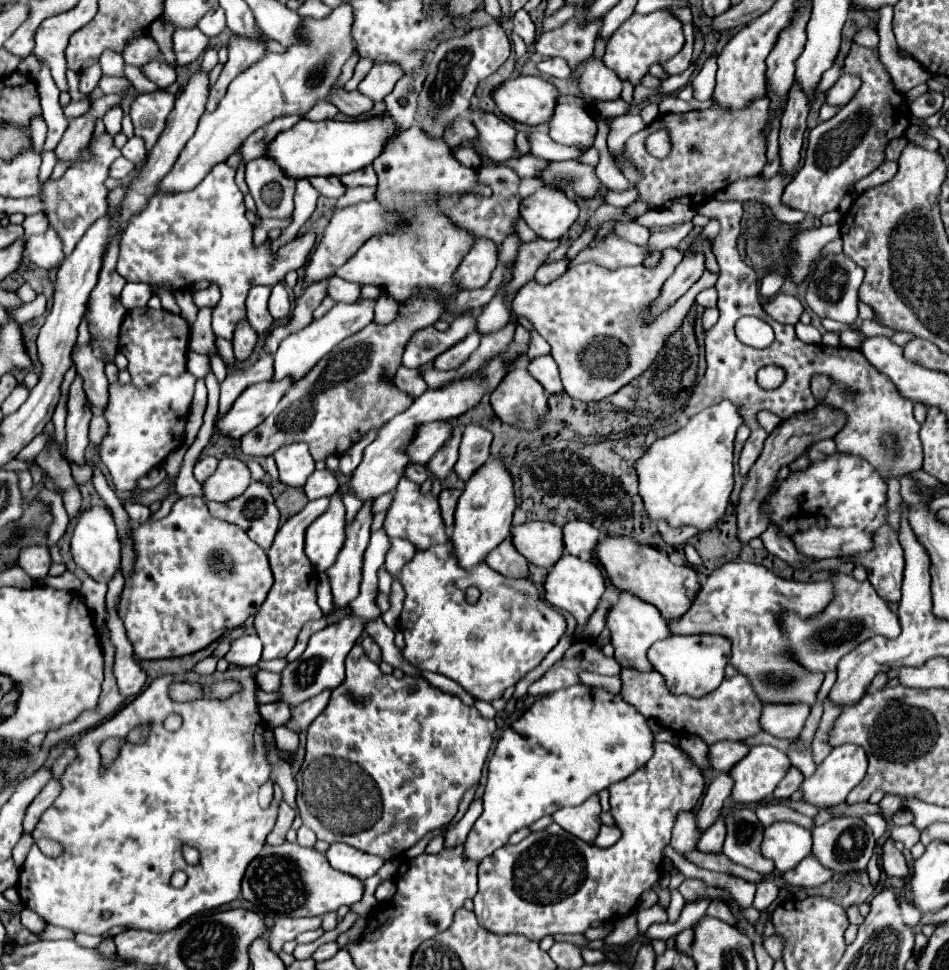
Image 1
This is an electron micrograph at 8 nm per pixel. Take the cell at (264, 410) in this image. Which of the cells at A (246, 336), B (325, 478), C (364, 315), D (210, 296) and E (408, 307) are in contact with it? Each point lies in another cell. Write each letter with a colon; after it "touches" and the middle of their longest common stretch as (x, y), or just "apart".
A: apart
B: apart
C: touches (284, 377)
D: apart
E: touches (269, 414)

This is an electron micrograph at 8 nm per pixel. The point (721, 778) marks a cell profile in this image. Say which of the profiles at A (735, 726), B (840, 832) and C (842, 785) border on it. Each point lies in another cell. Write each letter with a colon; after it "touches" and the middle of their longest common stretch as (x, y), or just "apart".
A: apart
B: apart
C: apart

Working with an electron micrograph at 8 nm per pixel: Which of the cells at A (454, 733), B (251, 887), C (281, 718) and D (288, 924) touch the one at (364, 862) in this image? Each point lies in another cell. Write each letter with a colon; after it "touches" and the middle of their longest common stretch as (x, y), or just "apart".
A: touches (358, 849)
B: touches (341, 871)
C: apart
D: apart

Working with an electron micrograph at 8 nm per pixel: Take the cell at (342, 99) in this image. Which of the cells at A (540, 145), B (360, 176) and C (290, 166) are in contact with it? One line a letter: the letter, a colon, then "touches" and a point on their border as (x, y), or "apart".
A: apart
B: apart
C: touches (359, 119)

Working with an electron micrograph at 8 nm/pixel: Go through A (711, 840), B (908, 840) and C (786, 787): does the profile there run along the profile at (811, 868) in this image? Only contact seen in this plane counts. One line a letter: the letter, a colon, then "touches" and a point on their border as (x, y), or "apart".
A: apart
B: apart
C: apart

